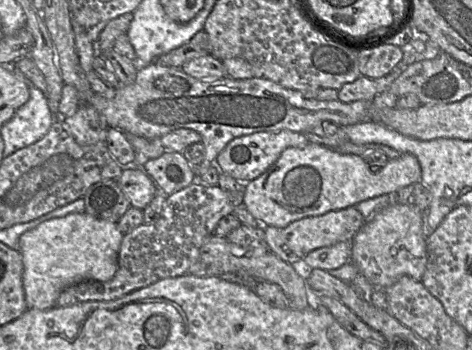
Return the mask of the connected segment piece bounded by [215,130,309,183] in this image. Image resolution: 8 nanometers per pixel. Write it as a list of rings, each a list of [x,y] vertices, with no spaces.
[[[290,130],[256,132],[231,140],[215,160],[221,173],[229,175],[242,183],[248,183],[263,174],[289,147],[305,147],[309,141],[303,133]]]

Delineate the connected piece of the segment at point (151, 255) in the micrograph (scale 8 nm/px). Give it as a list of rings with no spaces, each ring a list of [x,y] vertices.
[[[198,180],[172,193],[166,197],[162,215],[155,223],[143,223],[124,234],[118,269],[111,280],[83,281],[69,286],[60,293],[56,307],[68,307],[87,301],[110,301],[161,279],[189,274],[199,259],[201,247],[214,233],[220,219],[232,214],[236,207],[243,204],[243,199],[244,191],[228,191],[218,185],[204,185]]]

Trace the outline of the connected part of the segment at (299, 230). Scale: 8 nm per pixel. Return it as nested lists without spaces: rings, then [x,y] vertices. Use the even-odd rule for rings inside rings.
[[[350,206],[341,210],[329,211],[319,216],[309,216],[290,223],[284,228],[278,228],[273,226],[263,226],[265,233],[265,240],[270,252],[281,258],[282,260],[290,263],[293,267],[299,267],[300,269],[303,264],[303,258],[311,251],[332,246],[339,242],[351,242],[356,233],[362,228],[366,220],[363,215],[357,210],[355,206]]]

